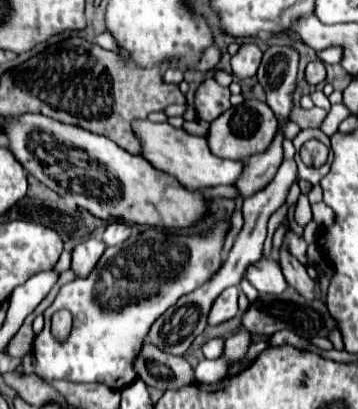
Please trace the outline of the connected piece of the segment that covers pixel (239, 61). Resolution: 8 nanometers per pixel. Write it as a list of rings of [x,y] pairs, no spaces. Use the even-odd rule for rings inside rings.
[[[244,44],[238,54],[232,56],[232,74],[236,78],[250,78],[256,74],[262,60],[262,52],[254,44]]]

